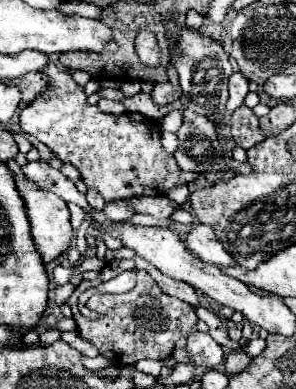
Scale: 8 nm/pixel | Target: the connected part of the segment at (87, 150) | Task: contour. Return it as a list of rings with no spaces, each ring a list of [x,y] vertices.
[[[47,55],[49,63],[41,69],[41,73],[47,75],[51,83],[35,101],[31,101],[21,111],[21,129],[33,137],[37,137],[41,143],[45,143],[55,157],[61,163],[71,163],[81,173],[81,179],[87,183],[87,187],[95,187],[105,201],[117,201],[117,199],[131,199],[135,195],[165,195],[169,189],[177,185],[191,183],[199,175],[191,175],[187,171],[181,171],[175,163],[173,155],[167,155],[161,147],[161,125],[153,119],[147,119],[139,113],[123,113],[123,115],[111,115],[103,113],[97,105],[89,105],[87,95],[81,85],[77,85],[71,77],[71,69],[61,65],[59,55]]]

